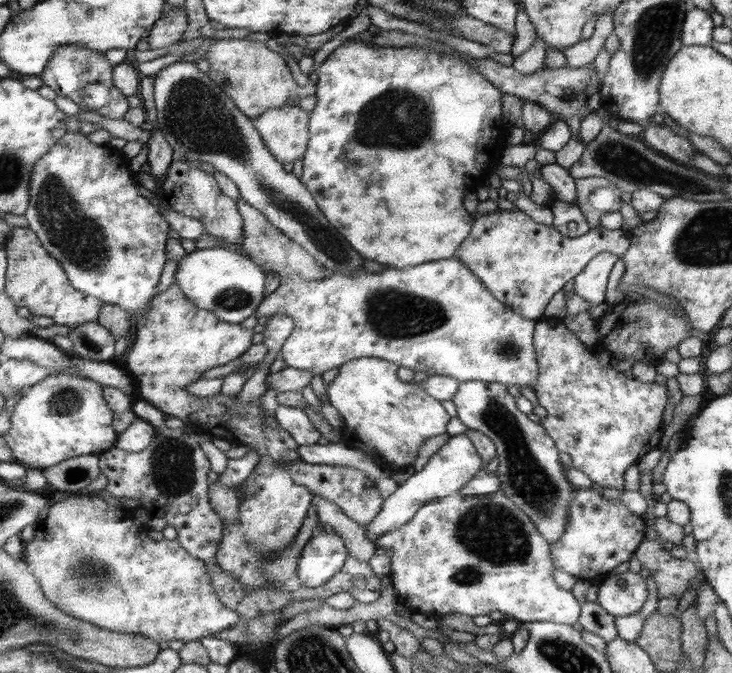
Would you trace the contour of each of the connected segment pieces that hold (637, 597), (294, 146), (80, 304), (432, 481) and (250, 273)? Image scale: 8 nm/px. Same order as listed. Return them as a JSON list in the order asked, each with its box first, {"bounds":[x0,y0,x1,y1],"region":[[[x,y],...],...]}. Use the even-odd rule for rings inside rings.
[{"bounds":[595,571,647,616],"region":[[[625,571],[621,574],[607,575],[598,586],[597,601],[595,601],[610,616],[631,616],[647,600],[645,582],[639,574]]]},{"bounds":[253,106,310,163],"region":[[[281,106],[265,111],[253,120],[267,150],[279,163],[291,163],[303,158],[307,150],[310,113],[294,106]]]},{"bounds":[2,228,103,326],"region":[[[13,228],[11,238],[2,245],[8,256],[6,293],[19,308],[27,308],[31,315],[49,316],[59,326],[75,326],[96,320],[103,302],[98,298],[75,290],[70,285],[62,265],[41,245],[33,231],[28,228]]]},{"bounds":[364,433,482,542],"region":[[[463,433],[449,437],[419,472],[414,472],[399,483],[395,492],[381,503],[377,516],[364,525],[366,537],[373,542],[379,534],[403,526],[426,503],[459,493],[475,477],[481,462],[482,458],[478,455],[478,451]]]},{"bounds":[172,247,264,324],"region":[[[212,247],[185,253],[176,264],[172,284],[199,310],[211,311],[223,322],[239,324],[257,311],[262,300],[264,275],[262,267],[251,262],[245,254]]]}]

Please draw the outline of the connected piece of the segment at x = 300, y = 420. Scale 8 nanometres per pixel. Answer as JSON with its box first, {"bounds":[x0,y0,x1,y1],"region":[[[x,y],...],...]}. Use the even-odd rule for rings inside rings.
{"bounds":[274,404,320,446],"region":[[[278,404],[274,418],[278,427],[287,431],[296,446],[312,445],[320,437],[320,432],[314,428],[309,415],[302,409]]]}

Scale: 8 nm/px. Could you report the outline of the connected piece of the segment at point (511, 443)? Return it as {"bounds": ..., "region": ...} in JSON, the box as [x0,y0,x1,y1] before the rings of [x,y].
{"bounds":[450,381,573,543],"region":[[[465,381],[458,384],[455,394],[450,398],[456,408],[456,416],[469,429],[487,435],[494,442],[496,456],[499,459],[495,474],[499,477],[500,490],[534,522],[543,538],[548,543],[556,541],[563,532],[566,523],[566,512],[573,486],[565,478],[565,468],[557,461],[558,450],[551,437],[536,422],[531,422],[525,414],[519,412],[515,399],[507,392],[506,386],[496,382]]]}

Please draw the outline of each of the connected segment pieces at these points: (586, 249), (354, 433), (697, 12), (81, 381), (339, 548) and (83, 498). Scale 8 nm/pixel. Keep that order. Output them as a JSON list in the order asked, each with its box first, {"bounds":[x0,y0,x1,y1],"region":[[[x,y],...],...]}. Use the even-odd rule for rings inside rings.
[{"bounds":[455,208,630,321],"region":[[[516,208],[514,211],[497,209],[494,213],[479,214],[474,226],[471,227],[471,235],[467,236],[466,240],[459,245],[455,257],[463,262],[476,277],[480,278],[480,281],[496,299],[511,306],[523,318],[537,321],[543,317],[543,309],[551,296],[561,289],[567,280],[581,273],[587,262],[596,254],[608,252],[616,257],[621,257],[629,248],[630,240],[626,237],[625,231],[620,229],[607,230],[599,225],[597,228],[589,229],[578,238],[565,238],[551,225],[543,227]]]},{"bounds":[327,358,449,471],"region":[[[354,358],[338,369],[338,374],[327,387],[328,402],[343,418],[341,427],[342,441],[352,449],[359,449],[373,460],[379,462],[387,470],[400,471],[412,466],[419,447],[432,436],[445,432],[445,424],[449,416],[441,408],[437,399],[433,400],[421,386],[413,382],[402,382],[397,378],[398,367],[395,364],[378,358]]]},{"bounds":[682,6,713,46],"region":[[[692,6],[687,12],[682,25],[682,42],[687,46],[711,45],[713,23],[709,12]]]},{"bounds":[4,373,115,468],"region":[[[57,373],[43,377],[33,386],[23,391],[11,417],[11,427],[4,433],[7,444],[10,444],[16,456],[18,464],[26,464],[29,468],[47,468],[63,462],[68,458],[75,458],[83,454],[97,455],[113,447],[115,442],[115,431],[111,428],[113,412],[107,408],[103,396],[101,396],[101,385],[93,380],[83,377]]]},{"bounds":[297,524,347,588],"region":[[[322,524],[327,531],[320,531],[311,537],[301,549],[297,568],[297,578],[301,587],[316,588],[324,585],[343,566],[344,558],[347,556],[346,547],[343,546],[342,538],[334,533],[334,530],[326,524]]]},{"bounds":[22,494,239,647],"region":[[[72,494],[62,501],[50,502],[41,526],[37,526],[33,538],[23,544],[22,560],[39,579],[43,595],[59,611],[90,622],[101,630],[139,634],[163,647],[171,640],[181,640],[185,644],[211,637],[211,634],[237,624],[239,616],[215,597],[203,562],[191,558],[175,539],[165,546],[145,546],[147,542],[145,524],[135,526],[131,524],[131,518],[125,522],[123,512],[109,506],[97,494]]]}]

